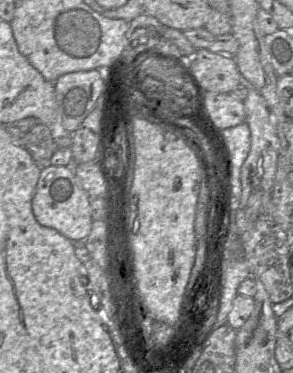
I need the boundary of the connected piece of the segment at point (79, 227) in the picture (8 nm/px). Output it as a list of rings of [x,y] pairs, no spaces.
[[[41,166],[32,211],[40,225],[56,230],[71,241],[86,239],[91,232],[90,197],[80,186],[71,166]]]

